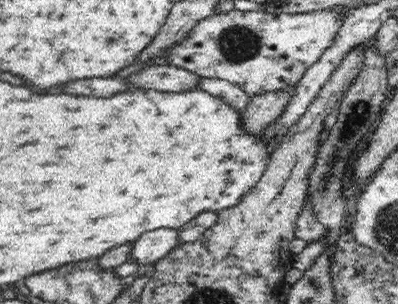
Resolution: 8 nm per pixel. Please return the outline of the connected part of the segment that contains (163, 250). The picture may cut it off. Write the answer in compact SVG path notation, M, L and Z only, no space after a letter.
M176 227L157 228L142 234L133 244L130 259L135 259L140 266L160 261L181 242L179 230Z

